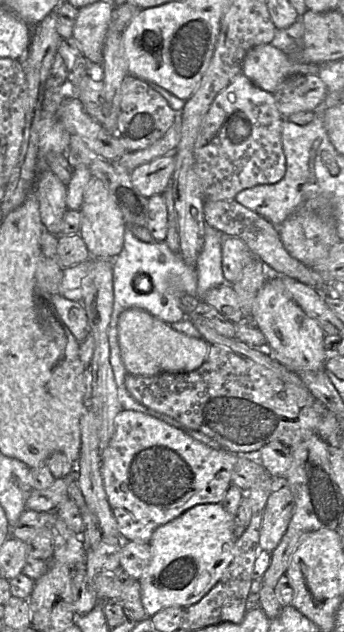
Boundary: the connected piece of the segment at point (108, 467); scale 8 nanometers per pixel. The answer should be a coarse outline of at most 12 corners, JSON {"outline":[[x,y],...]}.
{"outline":[[122,410],[101,476],[123,541],[221,503],[237,454]]}

